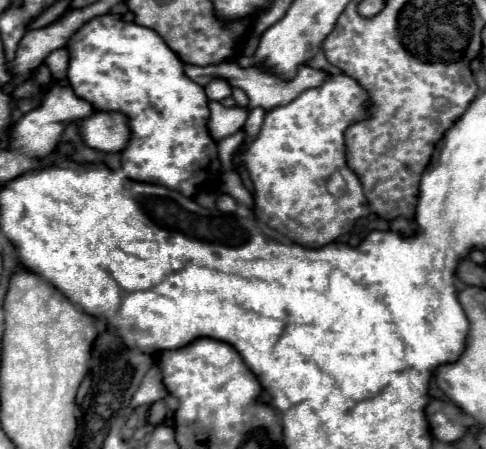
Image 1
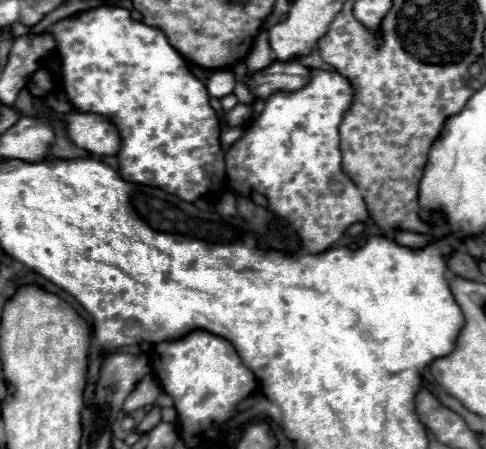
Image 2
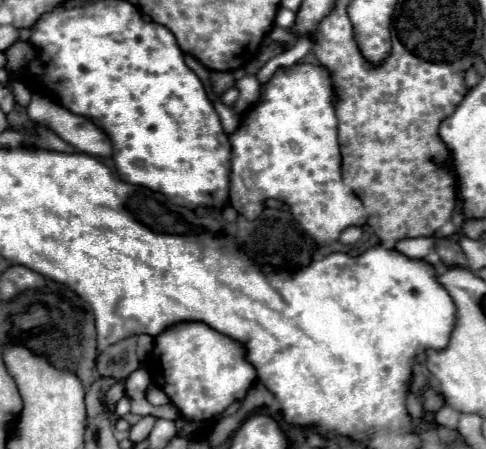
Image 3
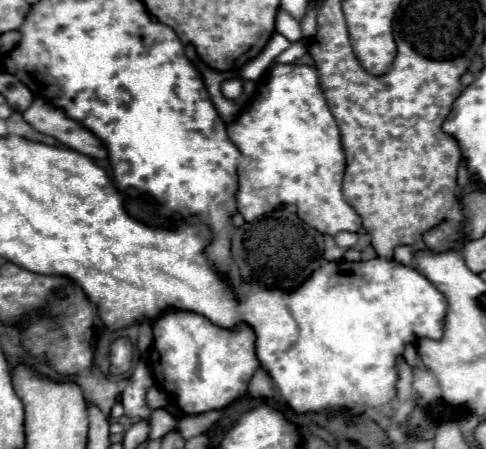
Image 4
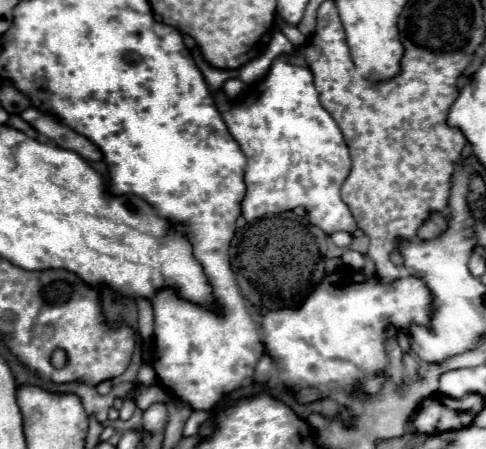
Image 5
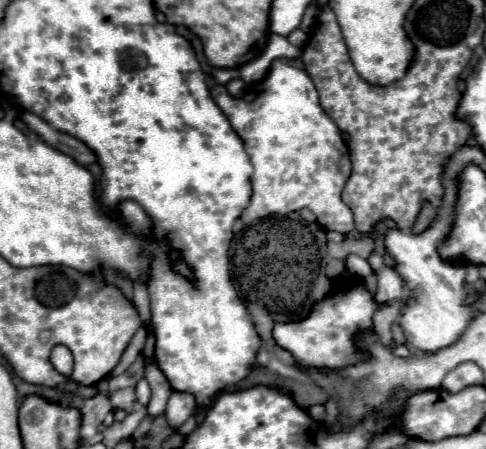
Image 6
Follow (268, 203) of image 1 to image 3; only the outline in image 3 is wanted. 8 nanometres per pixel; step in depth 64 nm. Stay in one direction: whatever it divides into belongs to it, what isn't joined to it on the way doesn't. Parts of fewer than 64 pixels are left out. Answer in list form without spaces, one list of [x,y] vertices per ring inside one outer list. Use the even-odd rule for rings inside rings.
[[[294,64],[282,66],[274,72],[270,82],[264,86],[262,102],[252,106],[240,120],[240,128],[230,134],[232,144],[232,186],[230,200],[232,206],[250,220],[250,206],[264,206],[266,198],[286,202],[300,226],[316,240],[318,246],[338,240],[340,232],[350,226],[364,226],[366,216],[360,200],[344,186],[340,174],[340,150],[338,150],[338,130],[334,112],[334,92],[332,78],[322,66],[314,64]]]

